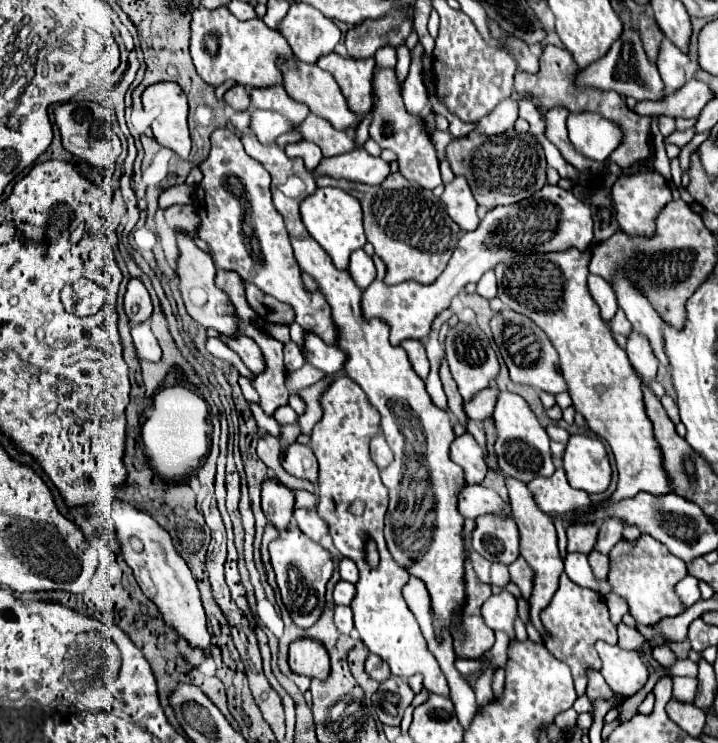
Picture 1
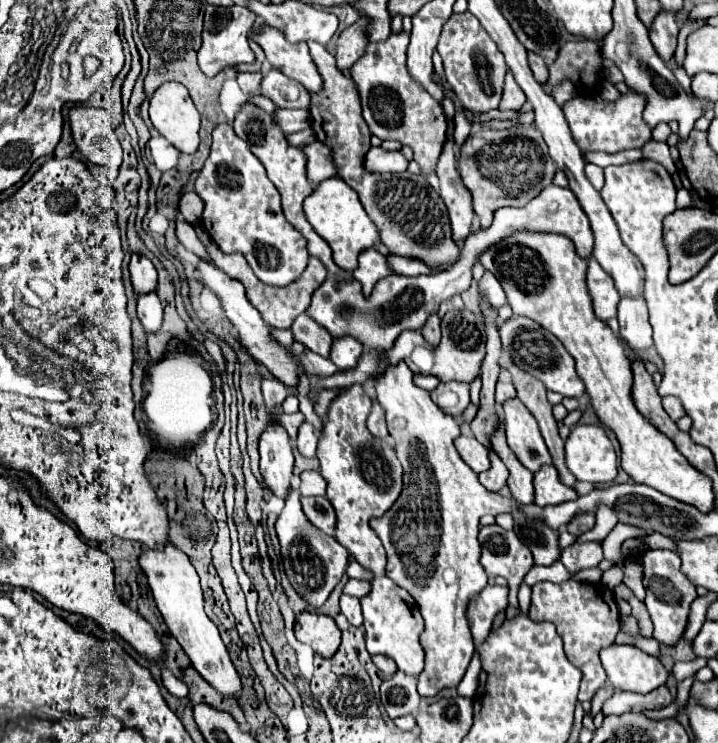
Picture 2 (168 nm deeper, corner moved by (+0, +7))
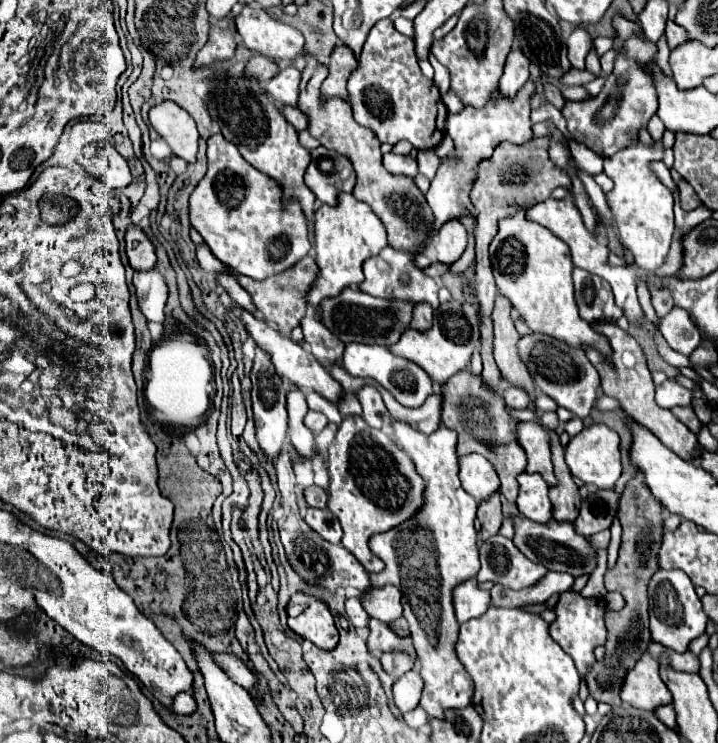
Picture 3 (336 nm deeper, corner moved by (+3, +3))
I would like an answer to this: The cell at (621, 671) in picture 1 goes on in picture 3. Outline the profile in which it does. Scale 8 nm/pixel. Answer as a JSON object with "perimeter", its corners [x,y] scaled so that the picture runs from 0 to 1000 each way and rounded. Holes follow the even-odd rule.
{"perimeter":[[[896,879],[896,884],[884,892],[884,900],[873,903],[873,911],[868,911],[865,941],[898,957],[935,946],[935,930],[923,922],[918,911],[918,892],[907,887],[907,882]]]}

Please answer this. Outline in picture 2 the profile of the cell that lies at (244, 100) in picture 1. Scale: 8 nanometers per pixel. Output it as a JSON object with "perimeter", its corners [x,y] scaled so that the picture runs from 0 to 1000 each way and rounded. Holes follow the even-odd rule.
{"perimeter":[[[331,98],[331,112],[340,125],[354,125],[362,117],[365,98]]]}

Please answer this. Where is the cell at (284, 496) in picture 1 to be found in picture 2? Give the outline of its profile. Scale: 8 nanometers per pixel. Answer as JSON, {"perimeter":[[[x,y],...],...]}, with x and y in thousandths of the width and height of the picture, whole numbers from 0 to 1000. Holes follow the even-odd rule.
{"perimeter":[[[373,569],[362,583],[362,637],[368,650],[387,669],[398,669],[398,658],[404,658],[409,612],[404,602],[404,588],[398,577],[387,569]]]}

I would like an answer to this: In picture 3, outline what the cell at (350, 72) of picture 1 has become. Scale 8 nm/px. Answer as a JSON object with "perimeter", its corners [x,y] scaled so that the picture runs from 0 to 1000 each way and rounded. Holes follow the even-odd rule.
{"perimeter":[[[425,74],[425,93],[419,106],[419,125],[416,125],[416,147],[428,155],[428,176],[455,201],[472,203],[483,209],[492,219],[492,227],[497,233],[497,246],[492,254],[492,265],[511,273],[522,289],[536,303],[542,330],[547,335],[584,335],[584,330],[592,330],[600,319],[600,279],[592,271],[592,262],[581,254],[578,244],[572,238],[561,236],[545,236],[531,222],[531,203],[528,203],[528,187],[517,174],[503,171],[489,152],[489,141],[478,136],[475,131],[464,131],[453,139],[444,136],[444,117],[450,106],[455,104],[455,90],[444,85],[436,74]]]}

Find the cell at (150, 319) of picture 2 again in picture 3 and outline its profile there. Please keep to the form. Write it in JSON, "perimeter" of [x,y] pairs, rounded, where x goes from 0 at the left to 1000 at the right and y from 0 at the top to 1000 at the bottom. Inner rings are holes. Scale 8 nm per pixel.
{"perimeter":[[[221,365],[188,367],[185,384],[191,392],[191,405],[205,427],[205,432],[227,435],[230,429],[230,405],[233,405],[233,384]]]}

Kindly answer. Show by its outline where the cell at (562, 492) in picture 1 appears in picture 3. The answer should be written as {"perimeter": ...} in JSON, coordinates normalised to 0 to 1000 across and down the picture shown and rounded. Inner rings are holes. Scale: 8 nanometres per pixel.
{"perimeter":[[[726,637],[723,639],[723,690],[740,701],[762,704],[767,699],[767,677],[762,666],[762,650],[751,637]]]}

